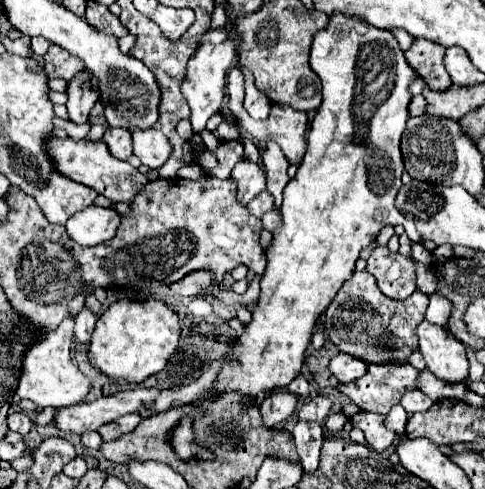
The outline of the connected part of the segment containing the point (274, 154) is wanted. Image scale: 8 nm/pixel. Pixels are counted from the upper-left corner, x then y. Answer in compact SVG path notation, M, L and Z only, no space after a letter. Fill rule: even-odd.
M274 141L266 143L266 151L262 153L262 161L264 161L266 177L268 177L266 189L274 195L274 199L276 199L274 207L278 209L282 203L282 191L284 191L286 183L290 181L290 177L286 175L286 169L290 163L288 163L286 155L282 153L282 149Z

